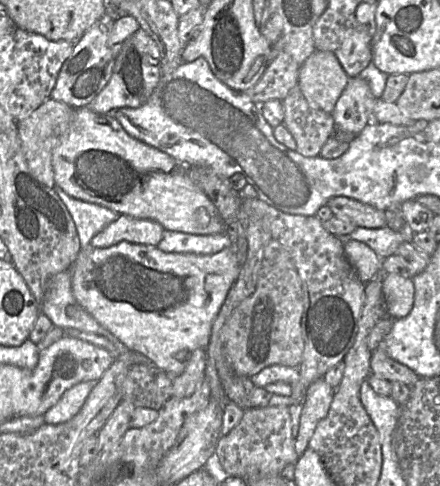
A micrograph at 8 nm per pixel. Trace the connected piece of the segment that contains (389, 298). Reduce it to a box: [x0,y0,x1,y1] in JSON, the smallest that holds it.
[382,274,415,319]

